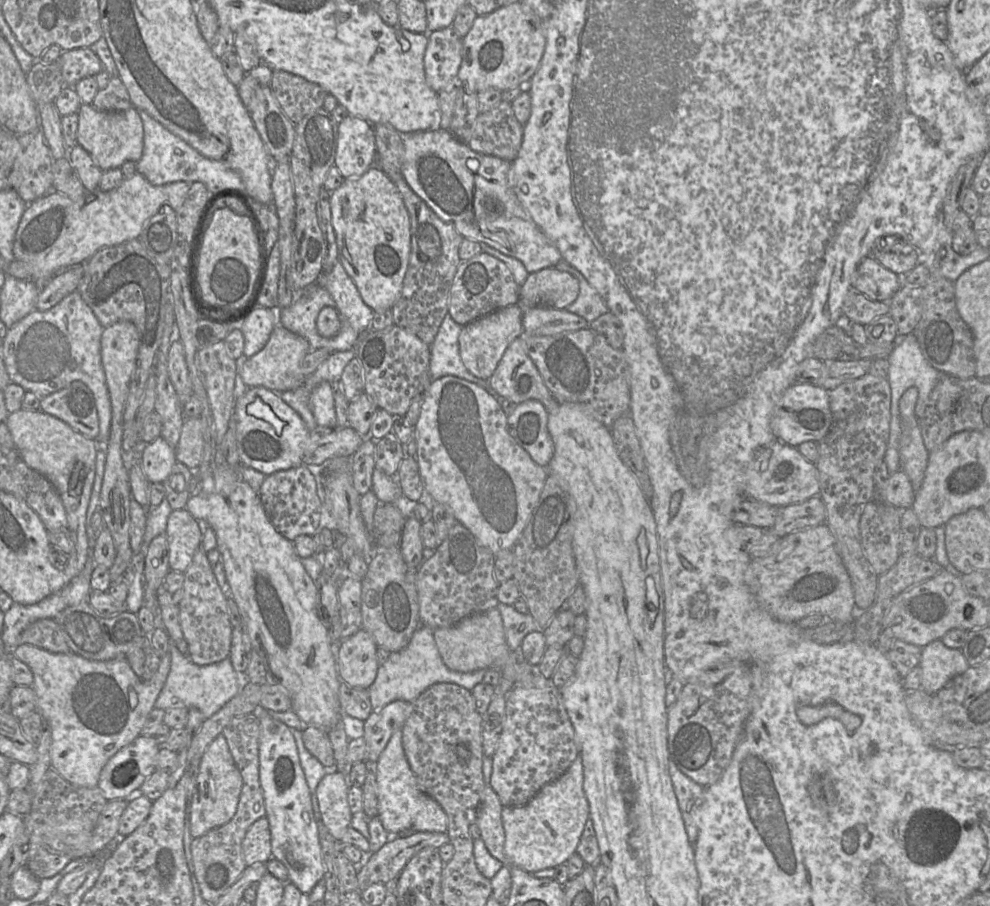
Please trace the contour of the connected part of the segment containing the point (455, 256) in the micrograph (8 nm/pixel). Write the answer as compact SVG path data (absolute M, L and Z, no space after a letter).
M378 159L375 165L380 167L398 188L410 218L410 259L401 294L391 309L393 322L395 326L414 334L430 346L448 313L450 289L460 263L459 247L464 237L452 225L441 220L409 187L401 170L390 163L379 163Z

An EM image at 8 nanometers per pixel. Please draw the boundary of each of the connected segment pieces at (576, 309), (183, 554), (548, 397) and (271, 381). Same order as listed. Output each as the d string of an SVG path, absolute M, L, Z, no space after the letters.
M561 260L554 268L568 272L574 276L579 283L579 294L577 298L565 308L567 311L583 317L589 323L609 311L600 294L589 284L582 273L570 263L566 260Z
M185 508L173 510L165 530L170 570L185 572L201 547L204 526Z
M519 337L504 352L488 380L488 385L499 396L514 404L530 399L537 400L548 412L559 405L545 385Z
M276 325L269 340L262 350L239 363L239 379L246 388L264 387L273 392L294 390L301 386L307 376L301 371L301 361L310 351L308 341L287 330L282 325Z

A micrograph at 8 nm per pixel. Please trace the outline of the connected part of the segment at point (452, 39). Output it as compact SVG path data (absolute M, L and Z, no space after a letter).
M452 27L427 33L424 70L428 85L436 92L454 85L462 61L462 39Z

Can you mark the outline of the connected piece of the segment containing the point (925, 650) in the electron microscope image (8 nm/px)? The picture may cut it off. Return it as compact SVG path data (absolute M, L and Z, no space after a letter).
M934 640L922 648L919 663L922 668L921 689L937 693L951 678L970 666L960 649L949 648L942 640Z

